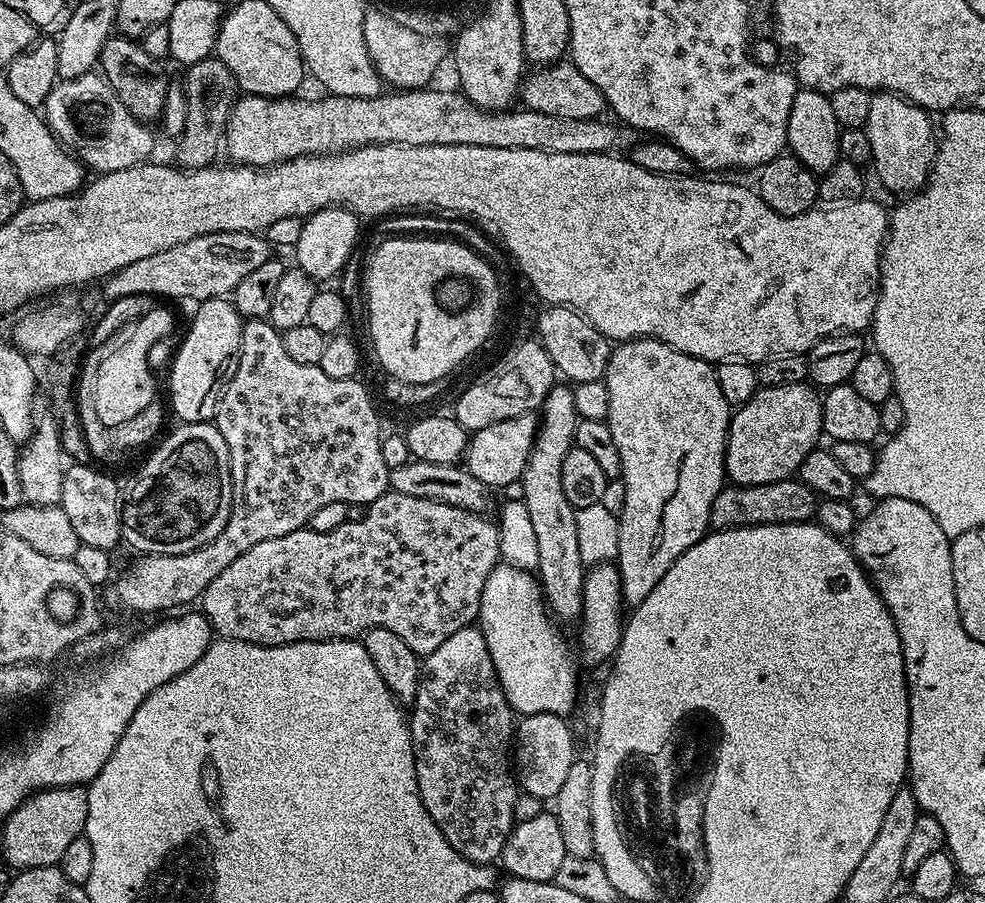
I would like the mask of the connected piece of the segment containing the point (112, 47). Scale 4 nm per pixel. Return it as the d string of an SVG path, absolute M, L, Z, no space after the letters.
M123 34L108 37L102 46L98 65L99 71L122 102L122 106L126 106L126 110L130 110L130 114L134 114L134 118L141 122L159 121L163 114L170 80L159 72L160 67L162 67L161 61L150 58L143 43Z

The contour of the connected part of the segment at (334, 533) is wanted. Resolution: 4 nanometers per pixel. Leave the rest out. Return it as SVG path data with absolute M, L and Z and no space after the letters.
M391 490L382 493L374 503L367 505L365 512L368 513L361 520L349 519L347 524L338 526L338 530L316 532L311 526L305 526L282 538L270 538L266 542L258 542L258 546L250 546L250 550L246 550L242 558L234 558L234 562L230 562L230 566L226 566L226 570L222 570L222 574L218 574L218 578L214 578L214 582L210 582L210 586L206 586L206 590L200 596L198 604L204 617L208 619L209 629L222 640L241 640L251 644L293 644L299 640L350 640L363 637L364 633L372 628L382 627L398 634L410 650L423 658L438 650L438 646L442 646L442 642L446 642L450 634L469 627L479 617L480 599L486 586L486 578L490 578L501 559L499 527L487 515L426 498L398 494Z

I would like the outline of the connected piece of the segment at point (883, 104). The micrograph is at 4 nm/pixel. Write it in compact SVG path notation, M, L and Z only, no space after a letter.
M877 91L873 95L863 130L866 138L870 138L870 168L876 171L882 187L892 192L915 194L928 183L938 151L938 136L932 133L931 119L933 117L920 105L894 92Z

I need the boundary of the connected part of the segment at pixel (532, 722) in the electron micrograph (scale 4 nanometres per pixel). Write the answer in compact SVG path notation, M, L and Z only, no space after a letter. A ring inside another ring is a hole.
M546 714L523 717L516 728L516 776L521 791L542 802L555 799L558 790L566 782L570 766L576 759L574 740L568 723L563 717ZM521 723L521 724L520 724ZM548 799L548 800L547 800Z

